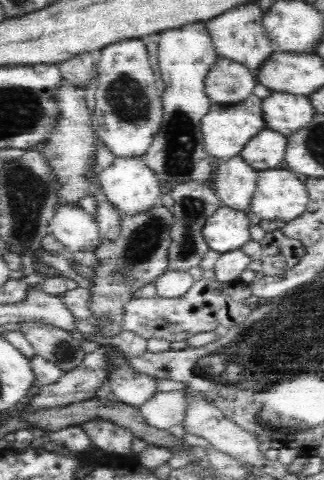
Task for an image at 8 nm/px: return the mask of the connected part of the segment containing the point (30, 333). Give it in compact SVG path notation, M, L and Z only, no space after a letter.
M18 320L19 334L36 349L38 357L57 364L64 372L74 370L88 354L72 334L44 320Z

